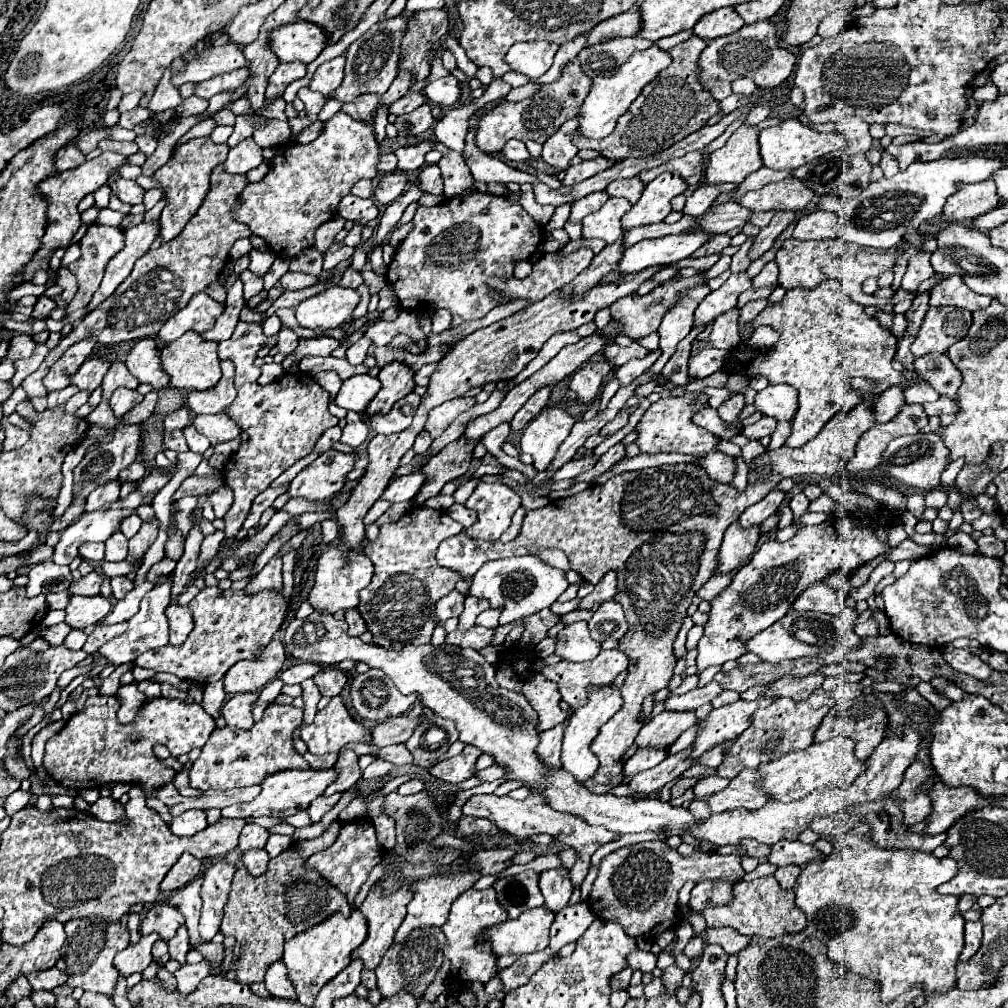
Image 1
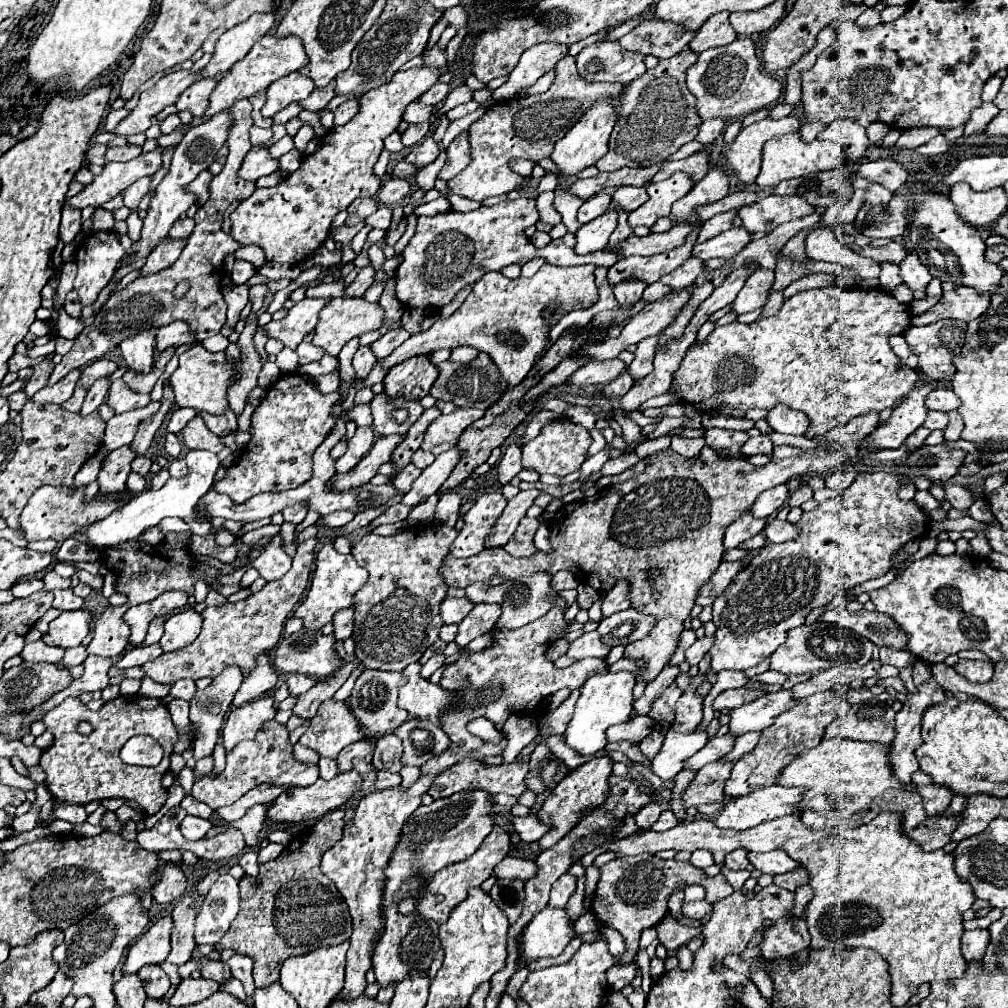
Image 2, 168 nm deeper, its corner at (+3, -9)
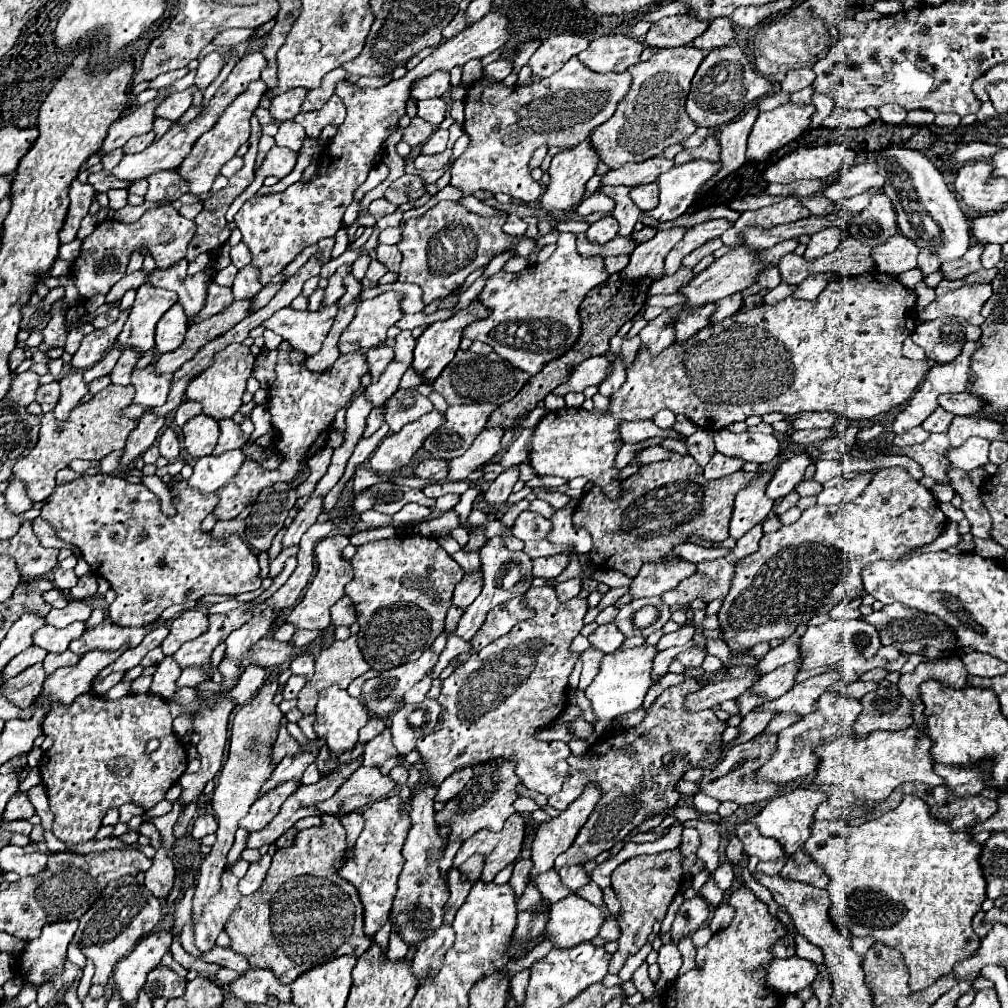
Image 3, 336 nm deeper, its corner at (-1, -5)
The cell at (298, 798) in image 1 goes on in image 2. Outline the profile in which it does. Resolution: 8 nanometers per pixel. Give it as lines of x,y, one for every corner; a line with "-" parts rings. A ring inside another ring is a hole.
353,769
349,773
341,773
341,775
333,777
331,781
317,779
317,783
313,783
311,787
289,787
289,791
283,793
283,797
277,797
273,801
273,805
267,811
267,819
279,821
279,823
311,823
311,821
317,821
325,813
335,811
341,805
345,805
359,791
361,783
363,783
363,777

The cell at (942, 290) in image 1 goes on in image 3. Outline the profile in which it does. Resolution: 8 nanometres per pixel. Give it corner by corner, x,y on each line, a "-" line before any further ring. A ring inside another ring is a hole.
973,283
973,285
963,285
959,289
947,291
945,295
937,297
931,301
925,309
921,309
917,315
921,321
931,321
937,317
957,317
965,319
971,325
981,325
981,307
983,303
991,297
991,285
985,283

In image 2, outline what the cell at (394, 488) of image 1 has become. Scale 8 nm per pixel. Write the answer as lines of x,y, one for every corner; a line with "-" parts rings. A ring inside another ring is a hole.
451,449
447,453
441,453
433,461
433,465
429,465
421,473
421,477
413,483
413,489
403,497
401,503
403,505
409,505
409,507
415,507
421,501
421,497
429,497
429,495
437,493
439,487
447,481
447,477
455,469
455,465
459,463
459,457
461,457
459,453
461,453
459,449

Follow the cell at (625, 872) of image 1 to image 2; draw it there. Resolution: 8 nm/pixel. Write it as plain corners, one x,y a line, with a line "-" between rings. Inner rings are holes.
655,855
617,857
601,867
601,879
597,883
593,899
593,913
599,923
615,927
625,939
625,953
621,957
615,957
615,965
629,965
635,961
641,931
647,927
655,927
667,915
667,899
675,891
679,881
683,881
685,885
703,885
707,889
707,901
711,903
717,903
719,899
725,899
733,893
733,887
725,881
721,873
707,879
703,871
695,869
691,863
679,863
675,859
663,861

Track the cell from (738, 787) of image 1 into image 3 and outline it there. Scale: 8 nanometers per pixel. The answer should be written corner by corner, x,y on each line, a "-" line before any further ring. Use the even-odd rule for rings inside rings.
795,789
795,791
785,791
785,795
779,795
779,797
773,797
771,801
765,803
765,807
751,819
753,825
759,827
759,833
765,835
765,837
775,837
783,851
787,855
795,853
801,849
801,845
807,841
807,837
811,835
811,823
813,823
813,813
817,809
817,805
821,801
827,799
827,793
821,791
821,789

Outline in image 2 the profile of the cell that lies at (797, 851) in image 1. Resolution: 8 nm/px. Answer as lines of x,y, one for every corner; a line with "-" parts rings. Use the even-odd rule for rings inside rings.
773,849
769,853
747,853
747,859
751,861
751,865
755,869
759,869
761,873
769,873
769,875
777,875
777,873
789,873
795,867
799,867
797,861
793,861
785,851
781,849

